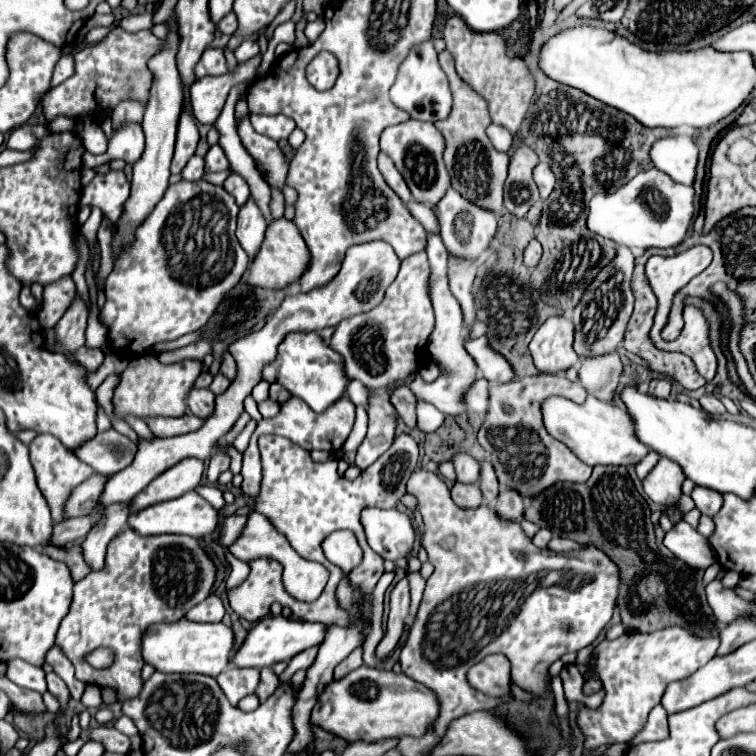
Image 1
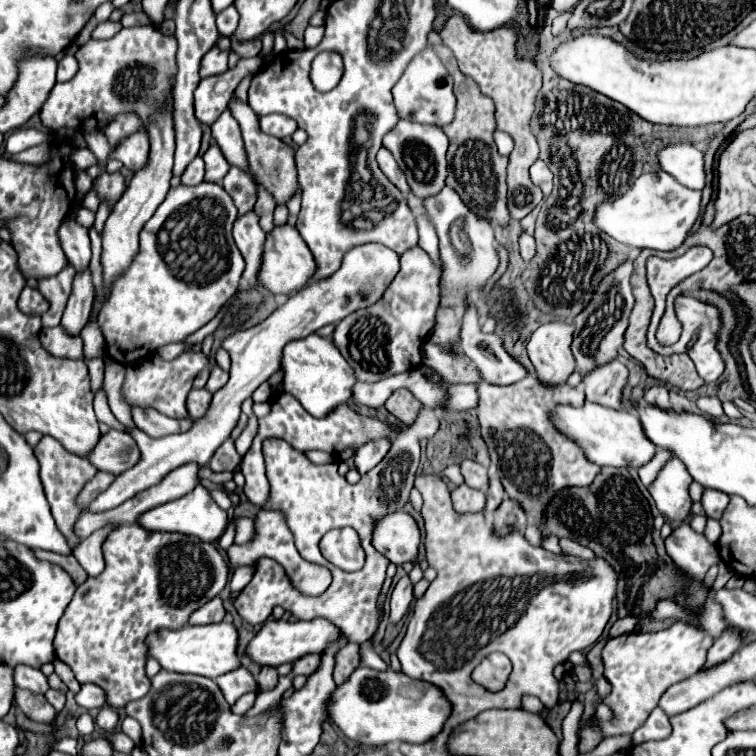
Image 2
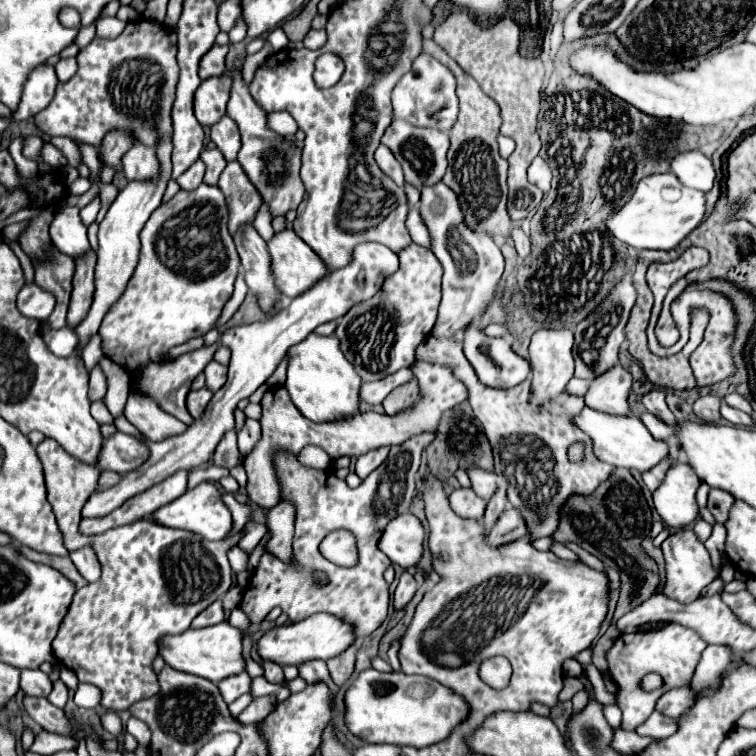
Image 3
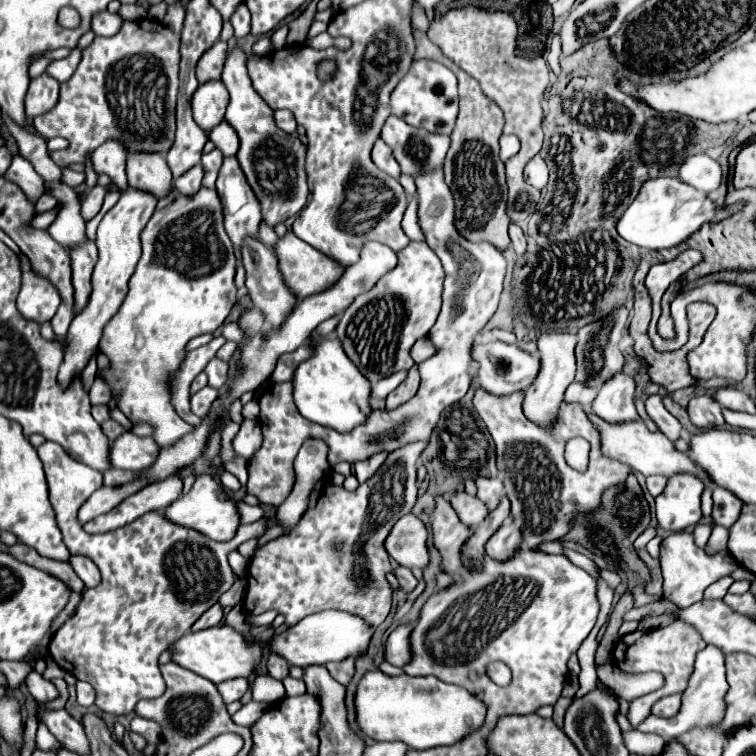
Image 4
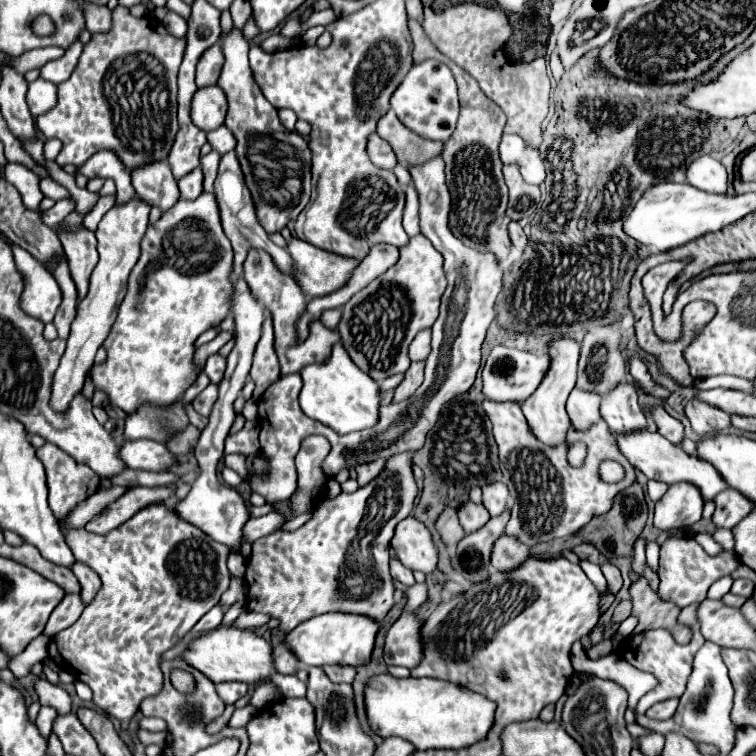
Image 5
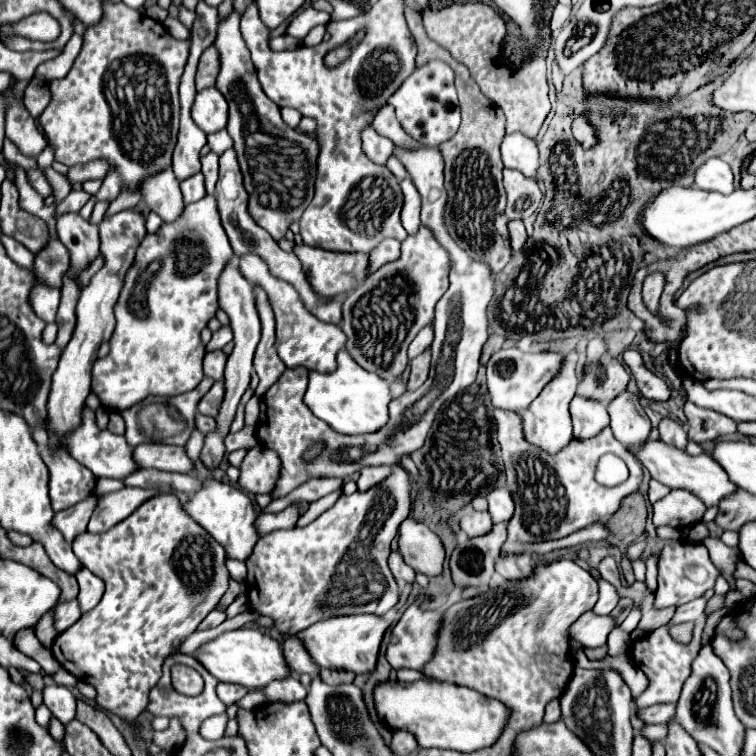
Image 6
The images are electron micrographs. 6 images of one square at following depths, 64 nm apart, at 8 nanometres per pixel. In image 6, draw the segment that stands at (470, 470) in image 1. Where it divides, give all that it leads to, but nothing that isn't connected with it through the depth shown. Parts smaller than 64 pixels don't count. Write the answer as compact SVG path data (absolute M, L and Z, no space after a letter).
M490 488L486 500L492 522L500 522L500 520L508 522L512 518L512 496L506 488Z

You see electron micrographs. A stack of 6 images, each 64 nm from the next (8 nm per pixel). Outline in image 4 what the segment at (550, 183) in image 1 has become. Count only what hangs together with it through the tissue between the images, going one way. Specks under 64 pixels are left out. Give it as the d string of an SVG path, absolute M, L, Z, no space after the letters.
M534 156L524 168L524 178L526 178L528 184L536 186L538 190L546 188L546 184L548 184L548 166L546 166L546 162L540 156Z

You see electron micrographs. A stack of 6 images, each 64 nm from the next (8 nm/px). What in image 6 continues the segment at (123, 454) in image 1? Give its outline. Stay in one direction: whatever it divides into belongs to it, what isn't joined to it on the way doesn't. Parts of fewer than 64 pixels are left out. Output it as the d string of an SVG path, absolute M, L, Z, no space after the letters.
M156 442L138 444L132 452L132 460L138 468L156 468L168 472L192 470L192 460L186 456L182 446L166 446Z

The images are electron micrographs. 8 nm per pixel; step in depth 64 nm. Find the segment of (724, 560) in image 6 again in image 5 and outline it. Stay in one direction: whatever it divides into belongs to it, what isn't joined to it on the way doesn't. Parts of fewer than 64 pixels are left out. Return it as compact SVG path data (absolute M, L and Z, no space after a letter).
M700 532L700 534L696 534L694 538L696 538L696 542L698 542L698 544L708 552L708 554L712 554L712 556L720 554L720 550L722 550L722 548L712 540L712 536L710 536L708 532Z

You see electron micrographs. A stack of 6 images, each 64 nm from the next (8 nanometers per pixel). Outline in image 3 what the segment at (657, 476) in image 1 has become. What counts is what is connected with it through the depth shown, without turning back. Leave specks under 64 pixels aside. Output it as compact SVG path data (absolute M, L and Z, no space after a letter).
M674 462L660 488L652 492L654 506L668 528L684 528L690 526L698 518L698 504L696 504L696 488L700 480L692 474L692 468L684 462Z

